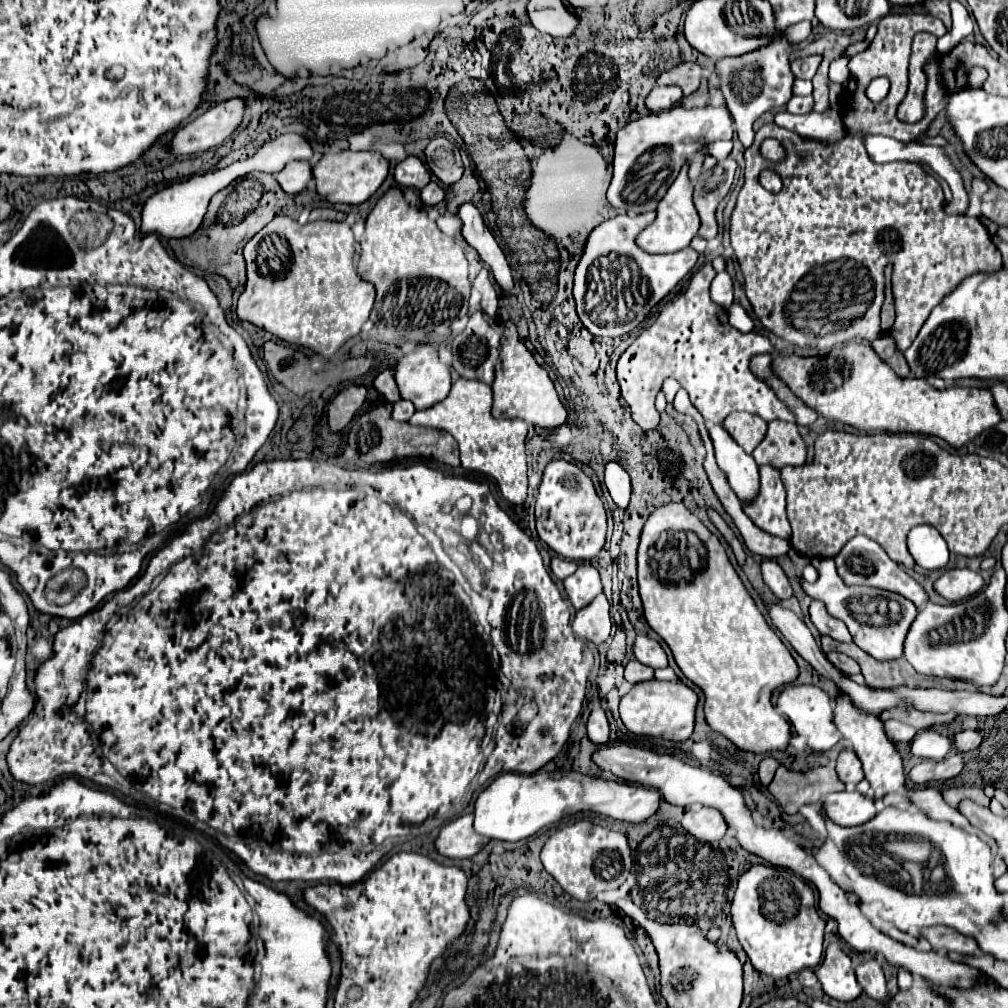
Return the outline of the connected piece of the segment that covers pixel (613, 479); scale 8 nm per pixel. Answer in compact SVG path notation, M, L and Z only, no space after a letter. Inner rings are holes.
M609 461L605 465L605 485L607 485L607 491L609 491L611 499L615 501L615 505L625 509L629 505L631 481L629 481L627 471L619 463Z

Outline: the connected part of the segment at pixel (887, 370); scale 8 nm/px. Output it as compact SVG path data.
M869 343L837 345L827 355L817 357L777 357L773 371L805 405L827 419L847 423L861 431L923 433L941 437L957 449L1001 421L989 389L957 385L935 389L925 379L899 377Z

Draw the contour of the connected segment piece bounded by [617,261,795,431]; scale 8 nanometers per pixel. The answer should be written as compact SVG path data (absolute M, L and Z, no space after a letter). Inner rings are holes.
M707 261L689 281L689 287L685 289L685 293L681 293L673 303L669 303L661 315L657 317L657 321L647 329L643 331L635 341L633 345L627 347L627 351L619 357L619 363L617 363L617 381L621 385L621 397L625 399L625 403L629 405L631 409L631 419L643 429L643 431L649 431L649 429L657 429L659 425L659 413L655 409L655 397L657 393L661 391L661 385L667 377L673 377L681 383L683 389L687 389L689 397L691 397L691 403L695 405L695 409L703 415L703 419L713 425L713 423L723 423L725 417L733 411L747 411L747 413L753 413L753 415L759 415L763 417L767 423L769 421L775 421L775 419L781 419L781 421L789 421L789 423L795 423L795 415L789 411L789 407L777 399L777 395L773 393L773 389L757 379L751 369L749 369L749 361L755 357L755 355L761 355L761 353L769 353L773 355L775 353L775 347L771 345L771 341L761 335L761 333L739 333L737 329L733 329L727 321L727 311L723 307L719 307L717 303L711 301L711 295L709 295L709 285L713 281L713 277L717 275L717 271L713 269L711 261Z

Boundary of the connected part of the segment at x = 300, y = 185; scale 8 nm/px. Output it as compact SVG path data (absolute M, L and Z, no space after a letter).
M291 161L285 165L283 171L279 171L275 175L275 179L279 181L279 185L285 193L301 193L307 187L307 183L313 179L311 163L309 161Z

